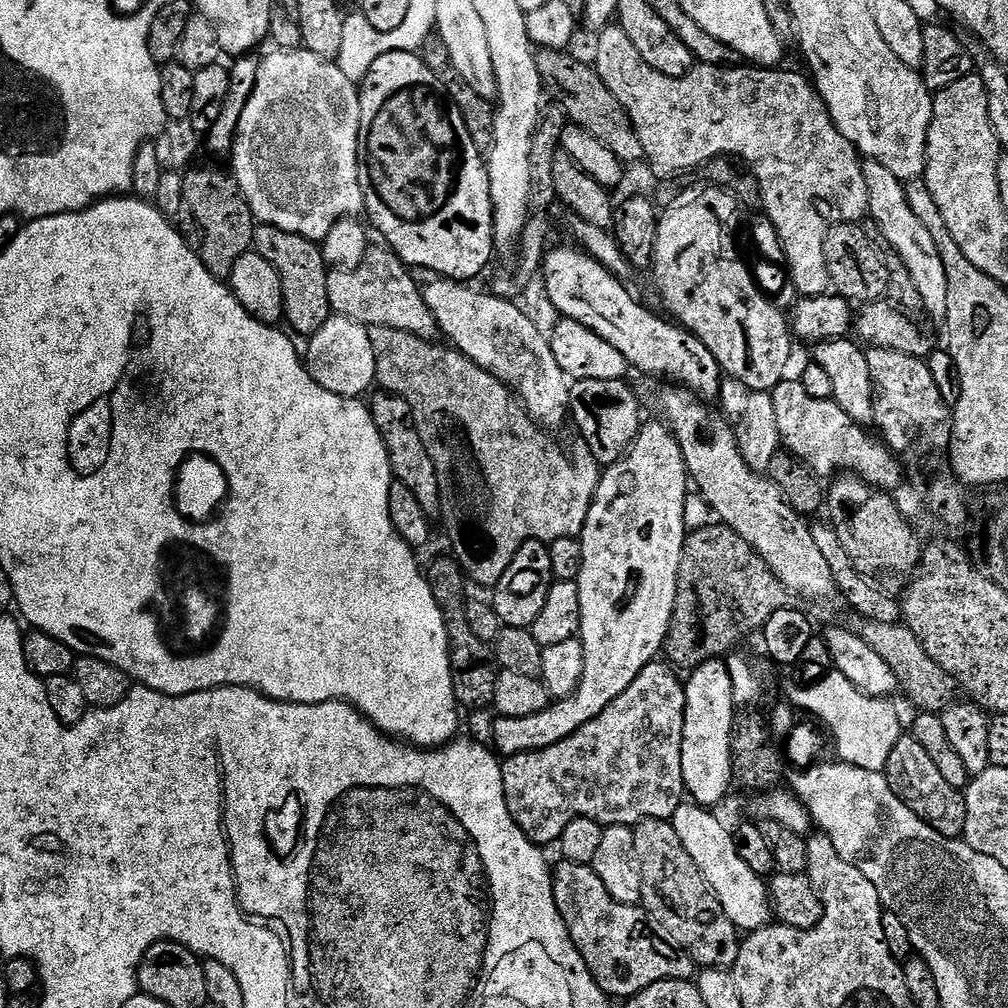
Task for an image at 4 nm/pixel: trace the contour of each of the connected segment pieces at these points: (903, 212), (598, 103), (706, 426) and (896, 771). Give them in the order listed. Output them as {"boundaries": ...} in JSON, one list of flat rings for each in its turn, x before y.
{"boundaries":[[[864,160,864,177,868,191,868,210,870,220,880,227,884,235,883,243,893,248,906,262,906,270,910,270,910,282,918,289,918,298,924,303,923,311,929,312,937,322,946,318,946,266,942,266,942,254,938,254,938,246,934,246,934,238,930,238,930,230,918,222,918,214,910,210,910,202,906,202,904,193,905,181,894,178,886,166,873,160]],[[546,48,536,52,536,66,540,75,543,91,548,92,560,103,562,111,568,115,571,123,582,126,602,146,607,146,625,166,632,166,645,159,642,142,639,141,635,126,626,110,619,104,618,99,607,88,606,83,596,73,591,63,583,64,576,56,571,56,571,51]],[[668,386,660,396,660,404,668,415,666,423,682,450,682,458,688,467,691,483,695,491,703,496,708,507,712,509,715,519,730,530,734,530,734,534,746,538,746,542,762,558,762,562,770,566,770,570,782,582,784,588,795,597,796,595,806,596,810,600,828,600,832,595,835,597,838,591,830,565,826,563,826,557,814,542,809,521,788,505,782,490,778,490,773,480,746,466,746,458,742,458,742,450,738,450,735,427,729,421,727,424,712,409,711,403,701,400,689,388,683,386]],[[911,734,901,735,894,743,894,750,890,751,889,761,883,770,884,777,890,782,890,790,922,818,938,834,942,834,951,840,961,839,966,826,966,802,964,792,961,789,950,786,946,778,942,778,942,773,934,767,934,762,926,755,919,742]]]}

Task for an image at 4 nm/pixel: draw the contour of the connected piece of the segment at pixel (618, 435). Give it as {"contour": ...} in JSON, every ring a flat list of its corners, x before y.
{"contour":[[578,380,568,389,568,410,571,423,576,423,580,431,583,447,588,448,601,466,616,463,628,451,628,447,640,433,640,400,632,393,632,388,624,380,598,382]]}

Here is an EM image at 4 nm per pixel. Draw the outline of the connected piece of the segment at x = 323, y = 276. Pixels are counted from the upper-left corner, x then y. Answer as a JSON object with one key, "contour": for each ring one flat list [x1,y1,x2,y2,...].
{"contour":[[260,224,254,230,252,247,274,270,278,270,278,278,282,278,282,294,284,295,284,320,299,334,309,338,322,326,326,326,328,317,333,315,328,293,329,267,324,262,321,245,314,240,307,240,298,234,290,234,286,230,278,230,273,224]]}

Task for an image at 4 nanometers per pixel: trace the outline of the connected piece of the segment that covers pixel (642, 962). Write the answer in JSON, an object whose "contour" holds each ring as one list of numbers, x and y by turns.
{"contour":[[566,859,559,863,552,873,556,905,578,954,582,954,594,982,609,998,631,998,659,980,691,981,697,975,698,965,672,945,643,907,614,899,589,865]]}

